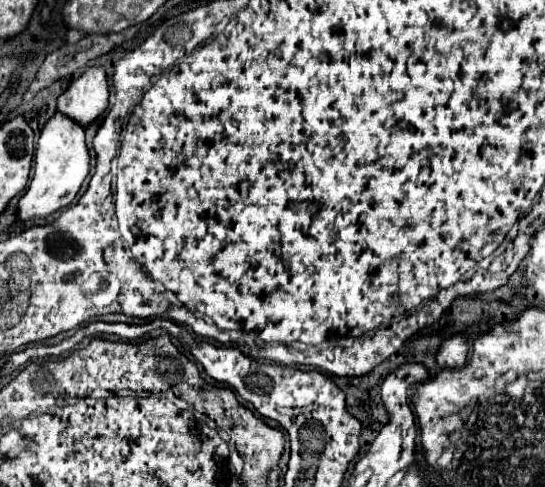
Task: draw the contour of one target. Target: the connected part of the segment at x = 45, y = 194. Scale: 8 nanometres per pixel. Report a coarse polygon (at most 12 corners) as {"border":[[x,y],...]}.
{"border":[[44,125],[18,219],[70,205],[90,169],[84,129]]}

